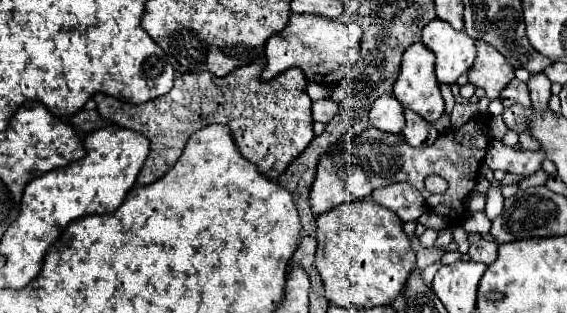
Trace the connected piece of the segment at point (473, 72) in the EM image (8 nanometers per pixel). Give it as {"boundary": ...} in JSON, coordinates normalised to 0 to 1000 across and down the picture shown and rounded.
{"boundary":[[[854,128],[840,134],[840,166],[840,198],[829,217],[825,249],[840,281],[854,281],[861,313],[878,313],[882,294],[907,256],[907,217]]]}

